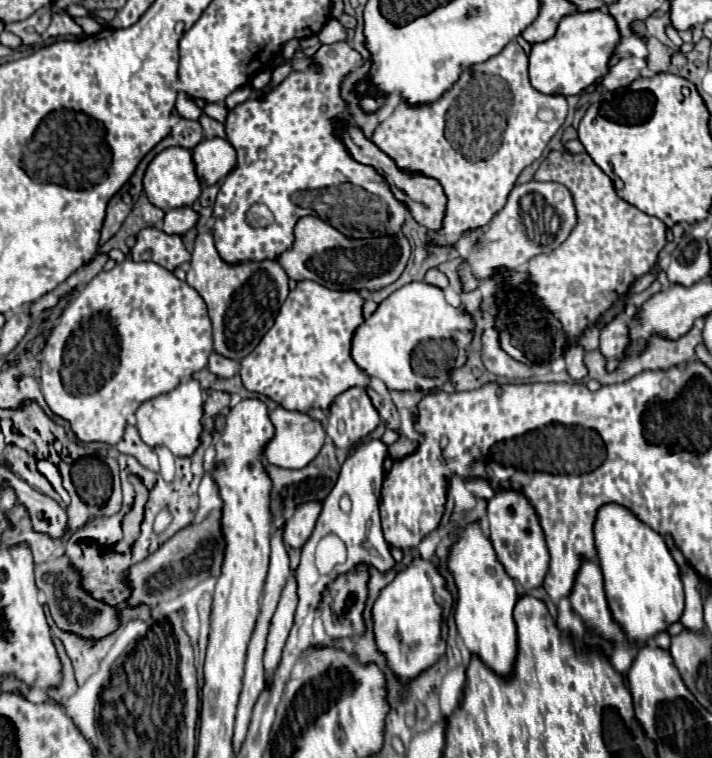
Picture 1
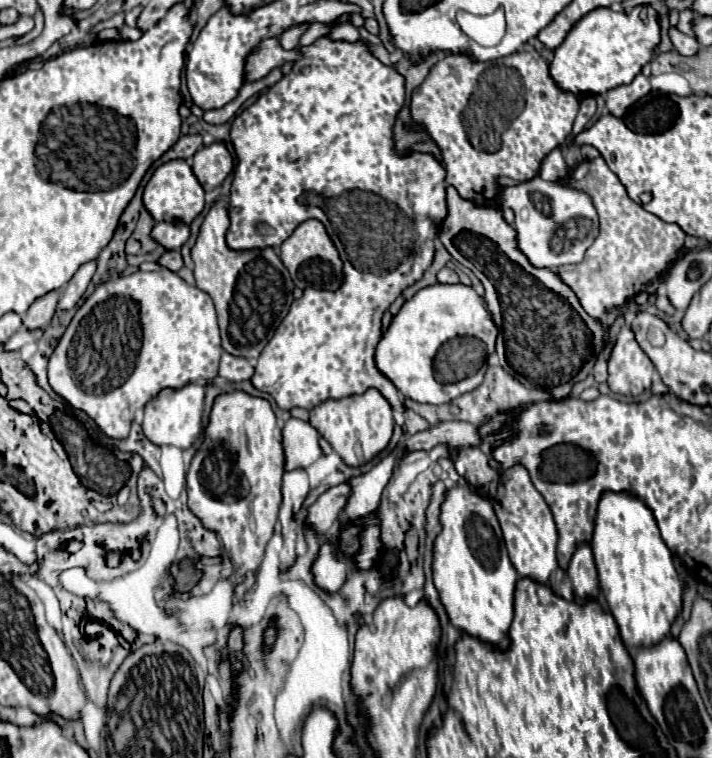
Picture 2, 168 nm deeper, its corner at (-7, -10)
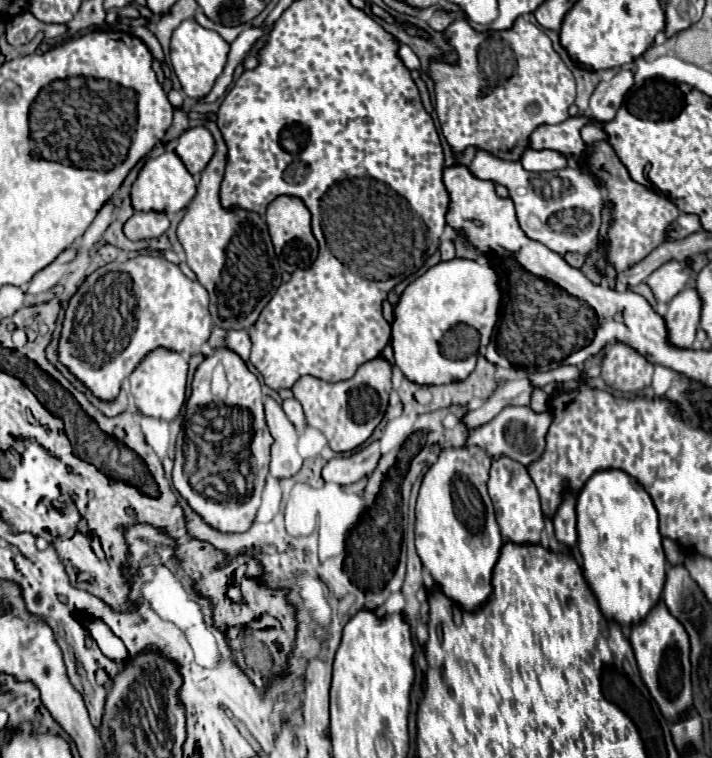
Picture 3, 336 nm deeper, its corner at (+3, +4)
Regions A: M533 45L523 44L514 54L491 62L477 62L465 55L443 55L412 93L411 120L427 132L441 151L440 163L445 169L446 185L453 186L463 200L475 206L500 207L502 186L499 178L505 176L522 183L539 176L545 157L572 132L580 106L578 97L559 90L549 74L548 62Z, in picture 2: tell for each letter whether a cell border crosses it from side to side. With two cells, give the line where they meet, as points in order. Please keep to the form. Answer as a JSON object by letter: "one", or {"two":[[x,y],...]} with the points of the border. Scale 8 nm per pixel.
{"A":"one"}

